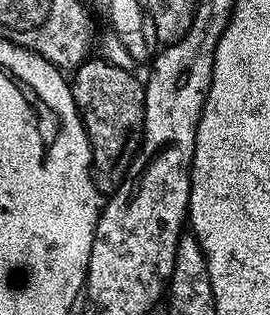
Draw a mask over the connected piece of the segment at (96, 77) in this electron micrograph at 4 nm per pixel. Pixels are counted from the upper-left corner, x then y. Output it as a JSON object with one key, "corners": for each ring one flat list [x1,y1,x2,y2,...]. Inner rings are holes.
{"corners":[[86,59,72,70,71,88,73,98,77,104,77,112,81,114,81,122,85,125,85,133,89,136,89,152,91,154,91,168,93,182,97,192,102,195,111,195,129,177,129,168,133,165,133,158,141,147,143,119,145,118,145,86,142,78,136,77,133,69,124,69,115,63,104,59,92,61]]}

